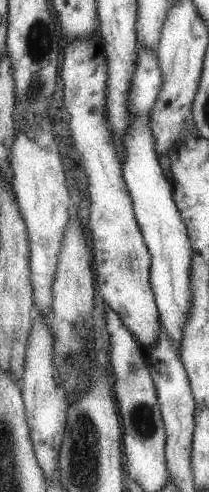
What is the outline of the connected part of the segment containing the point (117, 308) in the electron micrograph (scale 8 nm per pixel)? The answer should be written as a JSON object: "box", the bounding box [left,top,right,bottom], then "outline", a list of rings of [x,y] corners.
{"box":[62,34,160,348],"outline":[[[98,34],[72,40],[62,45],[62,106],[70,114],[70,143],[80,156],[80,168],[88,182],[90,218],[88,228],[92,236],[92,268],[96,270],[98,292],[111,310],[116,312],[122,324],[143,348],[156,342],[160,328],[158,312],[149,282],[150,256],[140,235],[132,202],[123,180],[120,160],[116,158],[112,144],[112,130],[105,111],[107,96],[107,59]]]}

